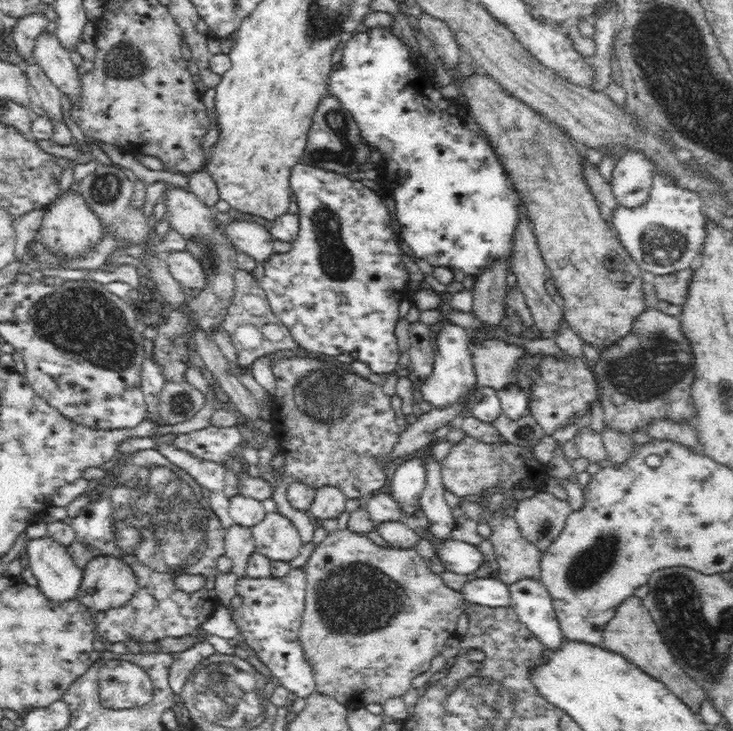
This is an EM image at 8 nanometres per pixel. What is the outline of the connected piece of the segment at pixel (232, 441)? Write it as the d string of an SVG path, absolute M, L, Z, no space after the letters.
M210 424L208 428L178 435L173 445L193 452L194 456L223 463L224 460L232 458L232 452L240 450L240 446L249 441L245 436L243 428L241 430L236 426L218 428Z

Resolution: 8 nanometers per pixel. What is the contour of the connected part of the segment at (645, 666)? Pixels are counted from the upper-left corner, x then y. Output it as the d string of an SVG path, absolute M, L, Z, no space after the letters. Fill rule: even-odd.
M632 595L620 603L613 619L605 625L602 641L601 647L624 656L625 660L632 662L652 678L664 683L681 701L684 701L684 704L688 705L688 708L691 708L693 713L698 714L701 704L706 701L702 684L678 666L663 642L661 631L652 620L651 613L644 607L642 599Z

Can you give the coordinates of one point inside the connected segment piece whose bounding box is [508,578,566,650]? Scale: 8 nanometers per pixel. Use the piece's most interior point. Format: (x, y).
(529, 598)

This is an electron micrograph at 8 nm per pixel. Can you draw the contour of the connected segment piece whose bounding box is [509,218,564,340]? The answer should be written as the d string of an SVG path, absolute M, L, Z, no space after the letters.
M523 218L522 222L518 224L518 229L515 231L514 246L512 247L509 267L512 268L516 275L517 288L519 288L525 296L525 302L532 313L532 319L534 319L538 334L540 334L539 338L555 340L559 335L564 316L559 306L552 300L551 295L548 293L548 290L546 290L546 286L544 286L544 282L546 282L546 278L548 278L550 274L546 264L544 264L536 235L534 235L530 219L528 218Z

